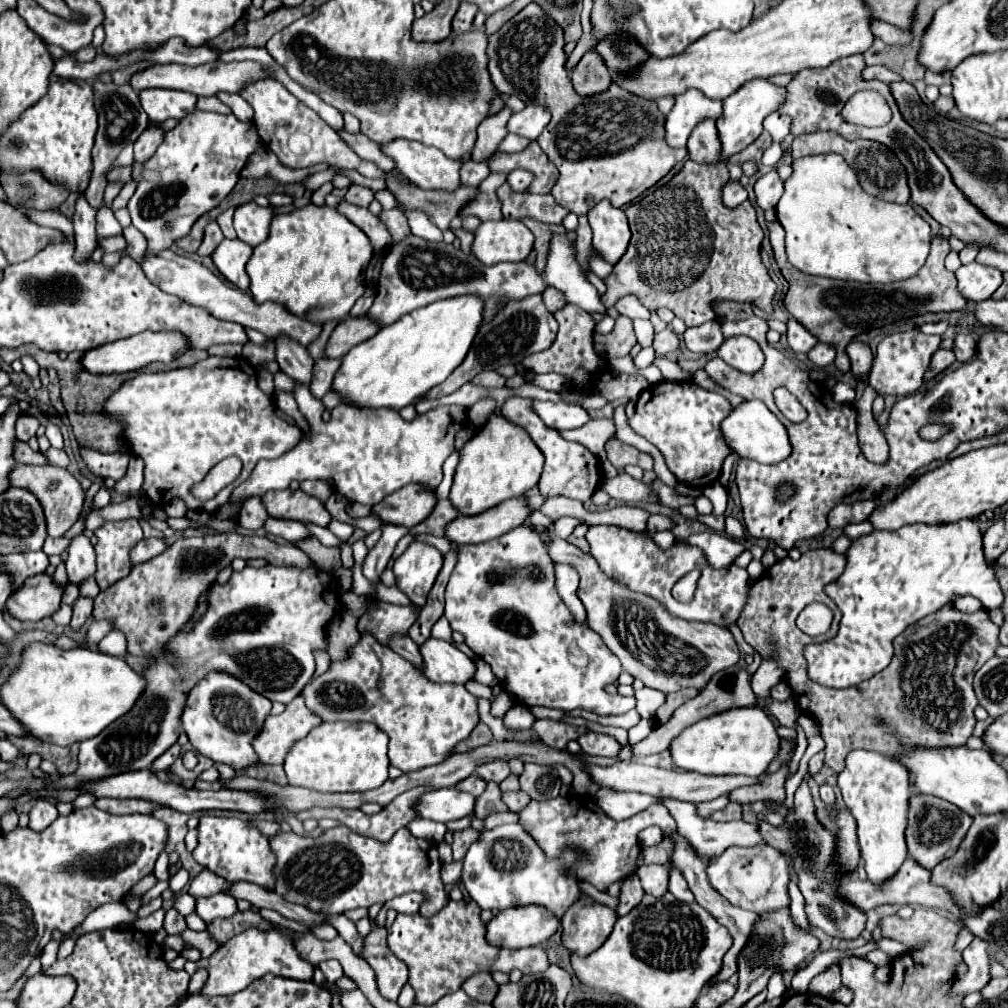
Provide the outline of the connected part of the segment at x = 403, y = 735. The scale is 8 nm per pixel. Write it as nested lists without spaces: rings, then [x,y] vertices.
[[[361,635],[349,659],[337,661],[301,691],[307,707],[323,721],[367,721],[389,735],[389,761],[403,773],[443,763],[453,747],[479,723],[477,697],[463,685],[433,683],[409,661],[383,647],[373,635]]]

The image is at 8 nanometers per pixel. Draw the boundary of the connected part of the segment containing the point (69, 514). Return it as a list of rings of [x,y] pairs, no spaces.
[[[19,465],[13,475],[9,475],[13,487],[25,487],[29,489],[43,505],[45,517],[47,517],[47,531],[51,537],[63,537],[73,523],[79,519],[83,511],[83,501],[85,501],[85,491],[81,489],[79,481],[61,467],[33,467],[33,465]]]

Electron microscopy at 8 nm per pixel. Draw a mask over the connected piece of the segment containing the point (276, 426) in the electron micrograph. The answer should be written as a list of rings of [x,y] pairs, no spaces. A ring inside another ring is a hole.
[[[207,357],[205,361],[199,361],[193,367],[175,369],[167,373],[143,373],[135,379],[127,381],[117,393],[113,393],[105,405],[105,411],[121,421],[125,441],[129,443],[129,449],[139,455],[145,461],[145,483],[141,487],[141,493],[147,495],[155,505],[167,505],[171,499],[179,497],[187,503],[189,509],[203,509],[203,511],[217,511],[221,505],[227,503],[233,487],[243,483],[255,463],[259,459],[277,459],[289,447],[297,445],[297,439],[303,435],[297,425],[291,425],[289,421],[281,419],[277,415],[277,409],[273,405],[271,395],[263,393],[257,387],[257,375],[255,369],[241,361],[239,357]],[[225,457],[239,457],[243,461],[241,475],[221,489],[213,499],[199,501],[191,495],[191,487],[205,479],[205,475]]]

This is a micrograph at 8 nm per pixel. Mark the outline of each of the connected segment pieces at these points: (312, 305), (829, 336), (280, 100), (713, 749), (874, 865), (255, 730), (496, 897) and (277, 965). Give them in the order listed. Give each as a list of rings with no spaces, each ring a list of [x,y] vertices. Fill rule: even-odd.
[[[307,205],[295,209],[287,215],[275,215],[271,221],[271,231],[267,241],[253,249],[253,255],[247,263],[247,273],[251,279],[251,295],[257,303],[273,301],[281,303],[287,311],[301,319],[313,323],[327,323],[331,319],[343,319],[349,315],[353,303],[363,295],[365,287],[365,269],[373,257],[373,247],[367,235],[353,225],[345,215],[337,213],[333,207]]]
[[[767,223],[769,227],[769,239],[775,251],[777,265],[783,273],[783,277],[789,283],[789,291],[785,295],[785,309],[809,331],[813,333],[819,341],[825,341],[835,347],[835,351],[841,355],[841,361],[835,361],[835,367],[841,373],[847,373],[851,369],[849,357],[845,353],[847,343],[873,329],[873,327],[885,327],[889,323],[895,323],[905,317],[917,317],[925,313],[939,313],[939,311],[961,311],[967,307],[967,299],[957,291],[957,279],[951,271],[945,269],[945,257],[951,251],[949,241],[943,235],[935,235],[931,241],[931,253],[927,263],[921,267],[921,271],[905,281],[889,283],[889,285],[853,285],[845,281],[835,281],[835,279],[825,279],[825,277],[813,277],[797,271],[785,255],[785,245],[783,237],[785,231],[777,223]]]
[[[265,79],[265,81],[251,83],[245,91],[241,91],[241,97],[245,101],[249,101],[249,105],[255,109],[253,123],[259,131],[261,141],[279,157],[279,161],[285,167],[305,169],[305,167],[311,167],[311,165],[317,165],[317,163],[327,163],[327,165],[335,165],[335,167],[343,167],[343,169],[355,169],[363,177],[369,177],[369,179],[385,179],[385,171],[381,171],[375,163],[359,159],[347,147],[347,143],[313,109],[309,109],[301,101],[297,101],[297,97],[293,97],[279,81]],[[293,133],[307,135],[311,139],[313,147],[309,151],[303,151],[303,153],[293,153],[289,149],[289,139],[291,139]]]
[[[737,707],[705,717],[683,729],[671,741],[673,763],[685,771],[705,775],[747,775],[761,777],[779,753],[781,737],[767,711],[759,707]]]
[[[851,751],[845,759],[845,769],[839,773],[839,787],[845,805],[857,819],[857,835],[861,859],[871,883],[885,883],[907,859],[905,827],[911,797],[909,771],[889,755],[877,751]]]
[[[209,673],[189,693],[183,713],[183,729],[197,753],[213,759],[215,763],[225,763],[235,771],[243,771],[247,767],[261,765],[251,741],[261,733],[269,711],[271,701],[245,687],[239,679],[233,679],[227,673]]]
[[[501,825],[491,831],[483,831],[479,841],[473,843],[463,859],[463,881],[471,899],[481,909],[503,911],[515,905],[545,905],[557,917],[583,895],[579,891],[579,881],[563,875],[563,867],[569,867],[579,857],[577,851],[565,849],[561,859],[551,861],[543,855],[539,845],[529,839],[521,825]]]
[[[249,927],[243,933],[229,939],[225,945],[221,945],[209,959],[201,959],[199,965],[207,967],[209,971],[209,979],[201,991],[203,995],[233,995],[267,973],[297,981],[311,981],[315,971],[315,965],[311,965],[299,955],[291,937],[281,935],[277,927],[273,929]]]

